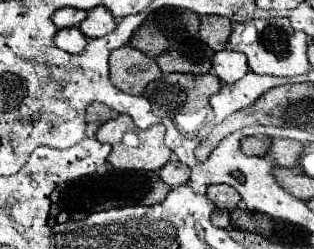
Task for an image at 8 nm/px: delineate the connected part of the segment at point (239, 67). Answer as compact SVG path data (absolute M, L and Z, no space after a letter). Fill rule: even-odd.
M232 49L218 51L214 55L212 69L220 77L222 83L236 83L238 79L242 79L250 71L250 67L246 63L246 57L242 53L232 51Z

